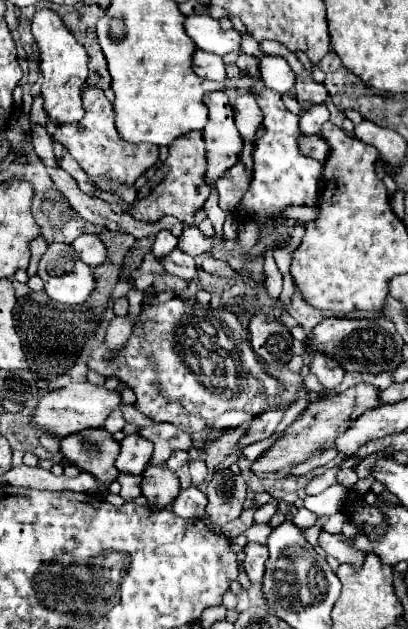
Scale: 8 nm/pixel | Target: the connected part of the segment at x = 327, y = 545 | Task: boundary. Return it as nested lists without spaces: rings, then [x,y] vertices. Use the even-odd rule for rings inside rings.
[[[325,530],[319,532],[319,546],[333,558],[337,558],[341,564],[349,562],[355,564],[357,568],[363,564],[363,552],[355,550],[351,540],[345,538],[343,534],[329,534]]]

